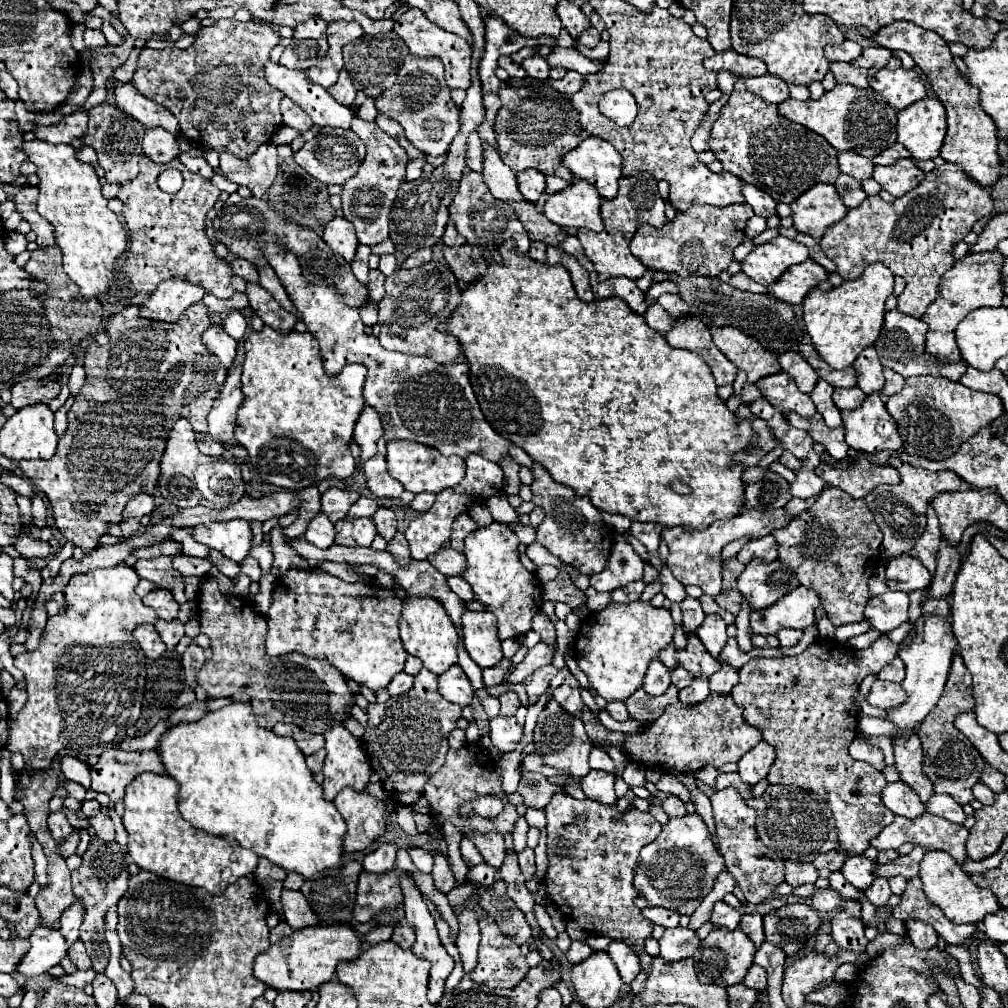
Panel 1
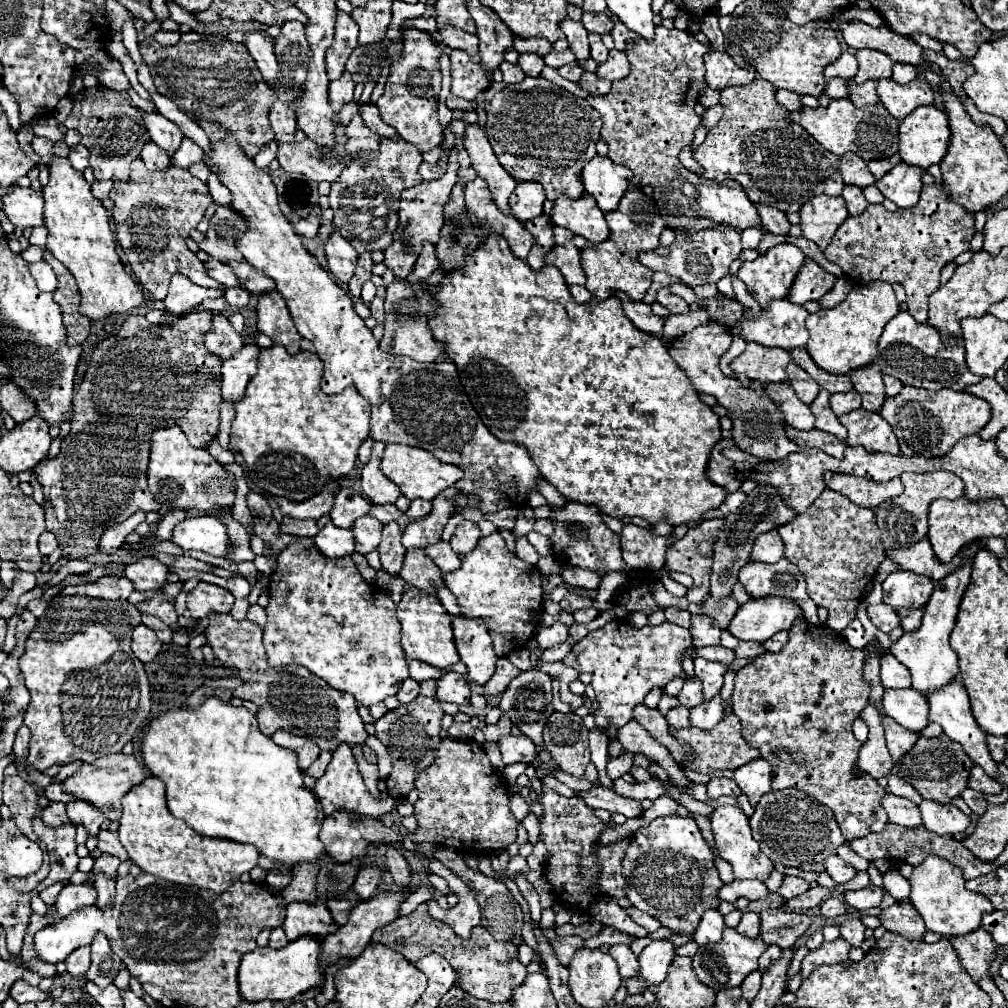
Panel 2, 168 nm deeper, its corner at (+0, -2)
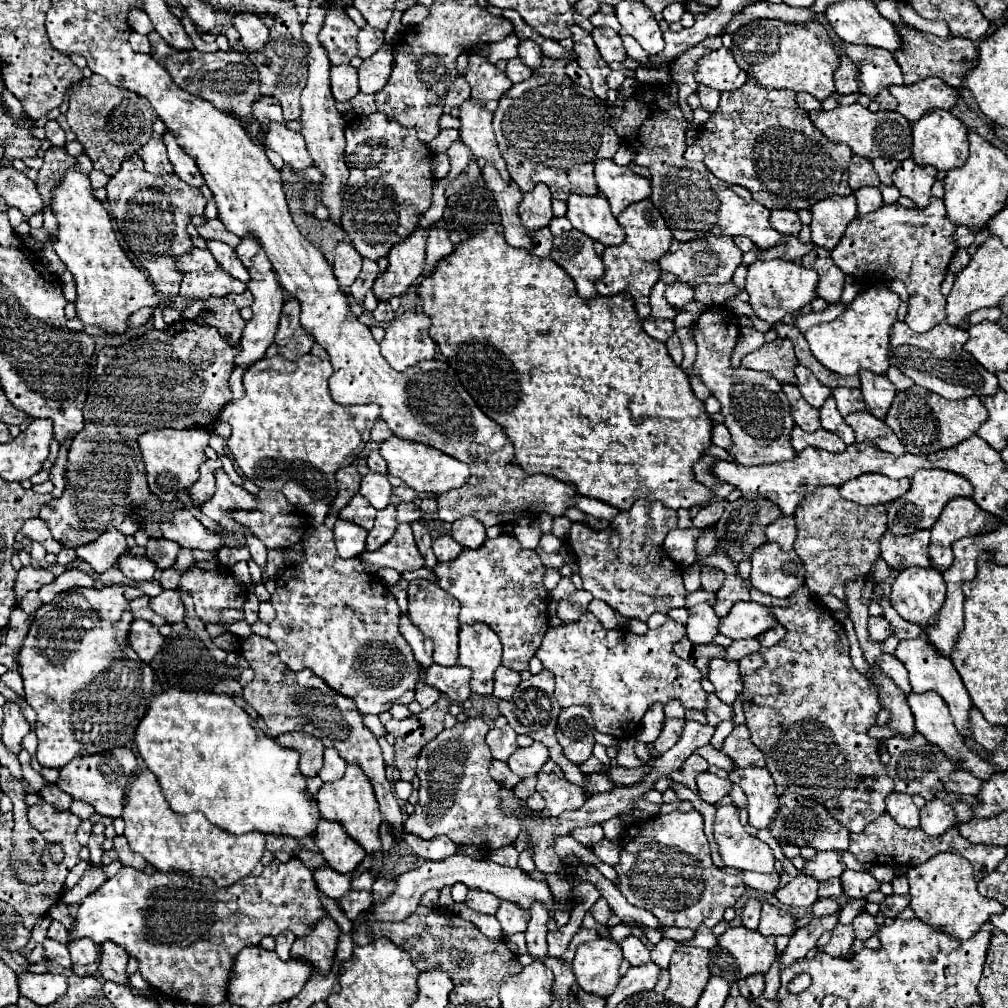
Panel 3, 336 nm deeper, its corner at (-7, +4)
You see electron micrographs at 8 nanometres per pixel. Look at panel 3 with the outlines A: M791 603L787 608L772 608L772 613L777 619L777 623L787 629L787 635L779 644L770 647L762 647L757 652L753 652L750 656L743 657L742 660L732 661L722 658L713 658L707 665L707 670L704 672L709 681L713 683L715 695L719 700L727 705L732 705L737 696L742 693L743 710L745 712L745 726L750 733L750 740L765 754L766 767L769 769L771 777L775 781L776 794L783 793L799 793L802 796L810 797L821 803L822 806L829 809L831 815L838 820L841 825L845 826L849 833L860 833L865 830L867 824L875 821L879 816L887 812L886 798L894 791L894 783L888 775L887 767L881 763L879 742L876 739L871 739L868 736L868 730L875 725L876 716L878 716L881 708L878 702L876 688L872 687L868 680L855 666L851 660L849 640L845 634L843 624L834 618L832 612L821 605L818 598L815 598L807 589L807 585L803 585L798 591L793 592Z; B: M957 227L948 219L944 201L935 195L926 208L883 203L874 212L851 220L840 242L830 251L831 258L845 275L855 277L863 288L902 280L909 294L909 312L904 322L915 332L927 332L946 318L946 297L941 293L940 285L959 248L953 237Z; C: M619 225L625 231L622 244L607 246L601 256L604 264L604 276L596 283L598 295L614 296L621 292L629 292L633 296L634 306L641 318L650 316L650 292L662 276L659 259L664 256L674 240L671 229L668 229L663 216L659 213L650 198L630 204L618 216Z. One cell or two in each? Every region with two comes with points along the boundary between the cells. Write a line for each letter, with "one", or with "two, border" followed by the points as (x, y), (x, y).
A: two, border (738, 661), (737, 666), (742, 682), (742, 692)
B: one
C: one

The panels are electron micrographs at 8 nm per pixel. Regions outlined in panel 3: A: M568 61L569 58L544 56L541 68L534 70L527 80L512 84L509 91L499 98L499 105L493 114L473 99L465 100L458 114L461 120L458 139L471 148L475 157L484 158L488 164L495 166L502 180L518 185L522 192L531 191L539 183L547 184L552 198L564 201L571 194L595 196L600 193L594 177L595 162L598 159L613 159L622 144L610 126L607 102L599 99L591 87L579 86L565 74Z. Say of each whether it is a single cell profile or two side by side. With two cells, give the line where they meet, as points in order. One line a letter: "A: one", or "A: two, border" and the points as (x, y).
A: two, border (492, 114), (491, 127), (497, 147), (505, 163), (510, 180), (513, 183)

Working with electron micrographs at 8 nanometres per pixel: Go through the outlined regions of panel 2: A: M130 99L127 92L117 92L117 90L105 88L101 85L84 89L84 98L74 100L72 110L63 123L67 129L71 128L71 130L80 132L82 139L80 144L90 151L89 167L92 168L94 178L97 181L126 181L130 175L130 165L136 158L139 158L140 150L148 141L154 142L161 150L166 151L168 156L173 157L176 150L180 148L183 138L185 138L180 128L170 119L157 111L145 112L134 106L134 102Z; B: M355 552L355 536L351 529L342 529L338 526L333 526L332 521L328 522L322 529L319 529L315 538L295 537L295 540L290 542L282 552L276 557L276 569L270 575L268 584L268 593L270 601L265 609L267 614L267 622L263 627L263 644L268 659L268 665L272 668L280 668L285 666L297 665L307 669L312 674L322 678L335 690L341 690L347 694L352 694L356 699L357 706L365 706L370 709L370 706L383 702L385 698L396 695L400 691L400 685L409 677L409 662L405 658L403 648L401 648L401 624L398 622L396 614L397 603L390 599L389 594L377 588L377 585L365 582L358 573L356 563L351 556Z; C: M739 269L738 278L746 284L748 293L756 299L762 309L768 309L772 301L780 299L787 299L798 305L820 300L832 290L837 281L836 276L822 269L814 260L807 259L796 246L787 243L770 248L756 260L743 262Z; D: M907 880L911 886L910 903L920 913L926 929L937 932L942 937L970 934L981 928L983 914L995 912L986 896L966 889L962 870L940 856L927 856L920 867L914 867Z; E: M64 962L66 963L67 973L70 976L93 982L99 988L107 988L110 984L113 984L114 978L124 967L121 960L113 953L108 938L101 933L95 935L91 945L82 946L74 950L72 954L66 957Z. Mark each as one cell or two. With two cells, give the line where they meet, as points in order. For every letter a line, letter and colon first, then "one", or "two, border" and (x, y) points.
A: two, border (143, 111), (143, 122), (150, 140)
B: two, border (313, 539), (312, 541), (318, 550), (327, 557), (350, 556)
C: two, border (807, 259), (791, 283), (787, 298)
D: one
E: two, border (91, 945), (90, 962), (83, 979)

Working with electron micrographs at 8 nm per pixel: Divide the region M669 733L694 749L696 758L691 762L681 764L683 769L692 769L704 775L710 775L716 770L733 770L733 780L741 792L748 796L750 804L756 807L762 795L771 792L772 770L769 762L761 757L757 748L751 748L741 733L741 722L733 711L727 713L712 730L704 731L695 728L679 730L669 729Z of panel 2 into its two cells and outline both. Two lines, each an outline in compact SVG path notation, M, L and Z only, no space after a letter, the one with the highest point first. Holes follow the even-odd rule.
M733 711L727 713L712 730L704 731L688 727L679 730L669 729L669 733L678 738L680 742L691 746L696 754L694 760L682 763L681 767L692 769L704 775L710 775L716 770L736 771L740 766L761 758L760 751L757 748L751 748L742 737L740 719L737 718L736 714L733 714Z
M761 757L736 769L733 780L741 792L748 796L750 804L756 807L762 795L771 792L771 778L770 764Z

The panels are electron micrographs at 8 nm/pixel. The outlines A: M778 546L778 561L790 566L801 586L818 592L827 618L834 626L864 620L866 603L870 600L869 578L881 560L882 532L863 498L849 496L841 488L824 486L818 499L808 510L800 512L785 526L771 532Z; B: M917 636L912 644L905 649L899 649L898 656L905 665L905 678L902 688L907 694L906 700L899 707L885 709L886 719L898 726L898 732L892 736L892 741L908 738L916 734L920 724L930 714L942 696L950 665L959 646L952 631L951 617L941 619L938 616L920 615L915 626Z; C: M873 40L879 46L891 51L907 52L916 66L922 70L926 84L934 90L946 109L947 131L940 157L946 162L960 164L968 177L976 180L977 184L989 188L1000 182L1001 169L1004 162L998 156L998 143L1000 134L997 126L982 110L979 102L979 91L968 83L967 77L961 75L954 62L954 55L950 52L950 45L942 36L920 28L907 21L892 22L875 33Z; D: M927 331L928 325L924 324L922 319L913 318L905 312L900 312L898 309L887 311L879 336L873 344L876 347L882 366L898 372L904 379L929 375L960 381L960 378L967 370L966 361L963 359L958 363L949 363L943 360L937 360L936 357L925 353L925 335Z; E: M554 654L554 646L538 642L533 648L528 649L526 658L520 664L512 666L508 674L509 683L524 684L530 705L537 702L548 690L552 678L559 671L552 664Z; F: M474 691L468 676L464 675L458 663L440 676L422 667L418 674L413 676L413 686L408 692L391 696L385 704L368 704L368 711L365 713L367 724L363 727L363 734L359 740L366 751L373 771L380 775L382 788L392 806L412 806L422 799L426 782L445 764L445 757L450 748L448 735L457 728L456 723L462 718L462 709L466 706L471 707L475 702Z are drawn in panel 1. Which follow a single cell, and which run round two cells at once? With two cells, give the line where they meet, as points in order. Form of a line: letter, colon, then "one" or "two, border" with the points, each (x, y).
A: one
B: one
C: one
D: one
E: two, border (551, 663), (538, 667), (523, 682)
F: two, border (439, 676), (436, 684), (438, 691), (446, 699), (457, 703), (462, 708)

